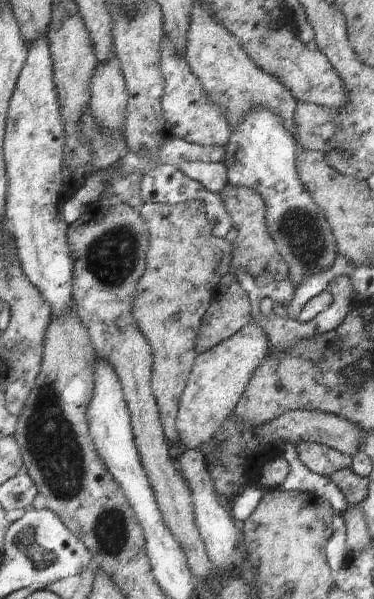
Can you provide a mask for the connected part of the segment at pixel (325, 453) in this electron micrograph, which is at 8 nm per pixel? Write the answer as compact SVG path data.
M300 442L295 446L300 461L310 471L324 477L334 472L350 468L352 458L327 445L316 442Z

